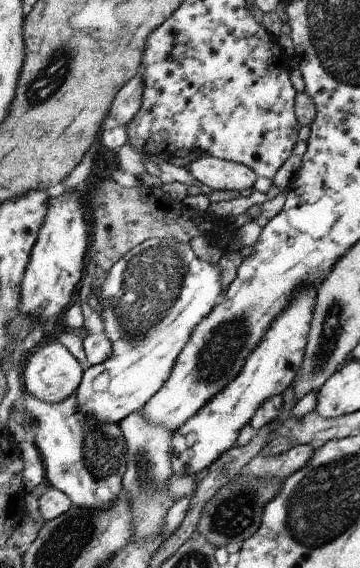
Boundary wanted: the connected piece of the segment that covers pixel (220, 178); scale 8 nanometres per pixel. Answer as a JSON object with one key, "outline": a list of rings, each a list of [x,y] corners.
{"outline":[[[201,156],[189,163],[186,170],[215,191],[243,191],[254,188],[258,176],[245,164],[223,160],[215,156]]]}

